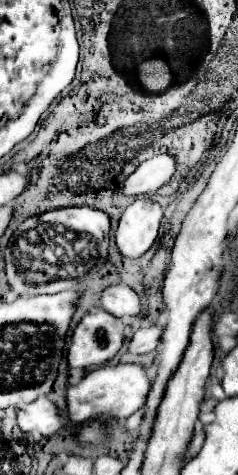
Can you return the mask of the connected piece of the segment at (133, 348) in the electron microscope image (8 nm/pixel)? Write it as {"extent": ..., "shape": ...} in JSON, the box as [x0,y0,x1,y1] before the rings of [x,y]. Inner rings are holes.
{"extent":[130,323,164,355],"shape":[[[154,323],[148,327],[142,327],[134,333],[134,337],[130,339],[130,353],[142,355],[148,351],[154,351],[160,345],[160,329],[164,329],[162,323]]]}

